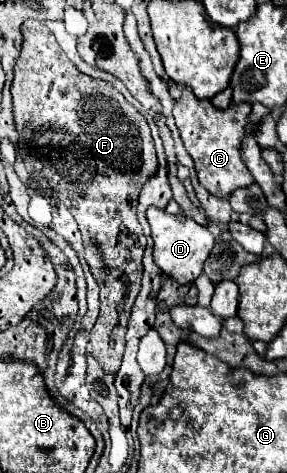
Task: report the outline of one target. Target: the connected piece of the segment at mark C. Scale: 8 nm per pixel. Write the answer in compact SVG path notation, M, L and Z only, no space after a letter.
M181 88L181 98L175 100L173 116L181 132L183 144L195 162L199 182L217 198L227 198L231 190L243 188L254 182L251 172L241 160L241 140L245 136L245 126L249 122L251 104L229 106L227 110L215 108L211 100L199 100L193 96L191 88Z

